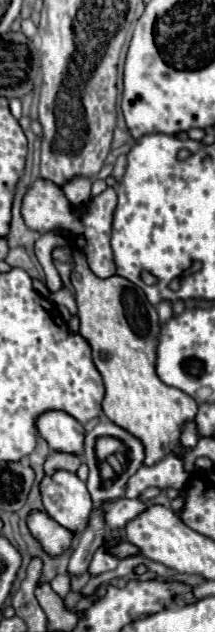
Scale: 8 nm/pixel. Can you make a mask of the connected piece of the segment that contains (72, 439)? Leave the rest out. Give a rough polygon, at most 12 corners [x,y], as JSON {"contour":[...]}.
{"contour":[[47,411],[37,429],[53,451],[83,455],[85,429],[63,411]]}

